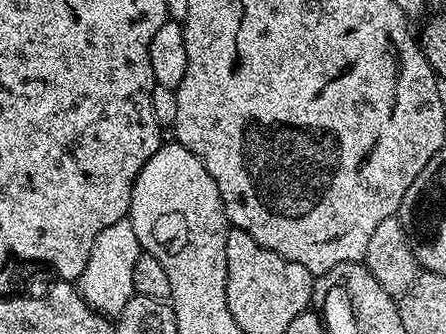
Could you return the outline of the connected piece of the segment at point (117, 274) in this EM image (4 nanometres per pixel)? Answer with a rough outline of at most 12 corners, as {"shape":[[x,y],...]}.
{"shape":[[128,217],[96,237],[78,290],[116,317],[142,248]]}

